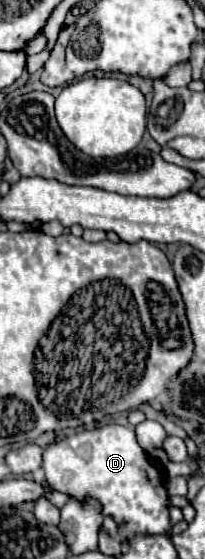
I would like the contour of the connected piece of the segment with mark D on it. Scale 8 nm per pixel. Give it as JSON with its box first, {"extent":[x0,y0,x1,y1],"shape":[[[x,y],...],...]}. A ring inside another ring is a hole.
{"extent":[44,426,168,538],"shape":[[[104,426],[84,430],[60,442],[46,446],[44,472],[52,490],[66,492],[74,498],[96,498],[102,504],[104,516],[114,516],[118,532],[124,538],[136,534],[168,534],[168,496],[162,488],[162,472],[152,464],[136,442],[134,428],[130,426]]]}

